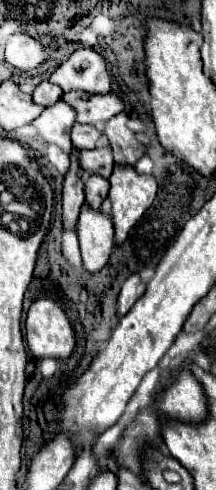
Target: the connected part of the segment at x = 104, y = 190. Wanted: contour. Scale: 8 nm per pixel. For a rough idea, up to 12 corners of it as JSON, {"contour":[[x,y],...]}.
{"contour":[[96,173],[86,177],[86,201],[98,209],[110,189]]}

